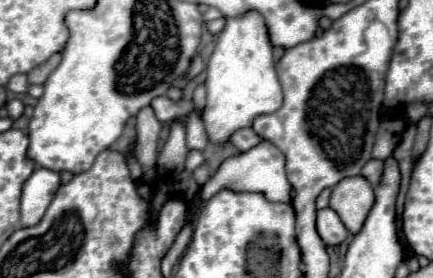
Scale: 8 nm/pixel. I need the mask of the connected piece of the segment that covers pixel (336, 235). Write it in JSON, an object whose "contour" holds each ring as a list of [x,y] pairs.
{"contour":[[[332,208],[318,210],[318,232],[326,246],[338,246],[350,236],[350,232]]]}

